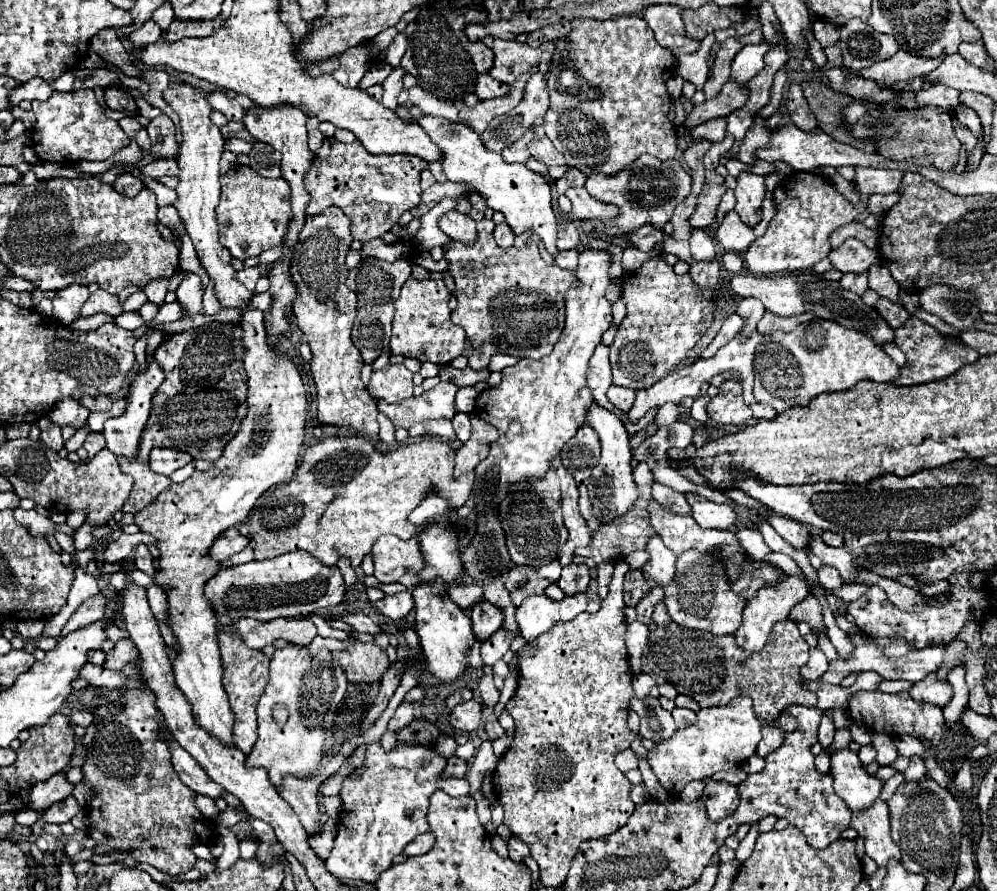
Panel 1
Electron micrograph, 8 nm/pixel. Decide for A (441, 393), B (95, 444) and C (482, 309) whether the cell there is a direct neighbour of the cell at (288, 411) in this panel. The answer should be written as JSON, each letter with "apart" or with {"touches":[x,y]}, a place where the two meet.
{"A":"apart","B":"apart","C":"apart"}

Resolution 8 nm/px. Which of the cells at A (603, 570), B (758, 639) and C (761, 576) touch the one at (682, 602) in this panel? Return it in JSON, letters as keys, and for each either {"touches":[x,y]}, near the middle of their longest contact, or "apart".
{"A":"apart","B":{"touches":[741,617]},"C":{"touches":[721,563]}}

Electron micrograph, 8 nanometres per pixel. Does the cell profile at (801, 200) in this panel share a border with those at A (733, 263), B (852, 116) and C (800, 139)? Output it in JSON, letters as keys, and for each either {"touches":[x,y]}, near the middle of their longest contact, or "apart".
{"A":{"touches":[743,262]},"B":"apart","C":{"touches":[802,171]}}

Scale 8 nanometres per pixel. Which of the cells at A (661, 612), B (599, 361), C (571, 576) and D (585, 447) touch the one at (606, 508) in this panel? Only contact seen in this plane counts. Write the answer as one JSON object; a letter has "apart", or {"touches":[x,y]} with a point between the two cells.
{"A":"apart","B":{"touches":[609,410]},"C":"apart","D":{"touches":[599,451]}}

